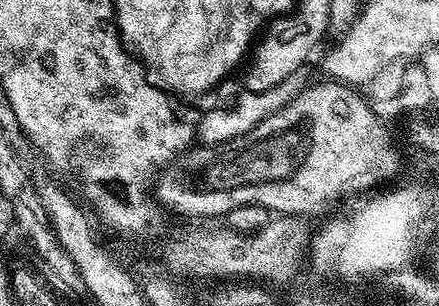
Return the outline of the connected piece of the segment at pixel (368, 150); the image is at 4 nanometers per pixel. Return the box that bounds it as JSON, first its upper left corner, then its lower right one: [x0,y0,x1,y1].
[193,79,395,218]

